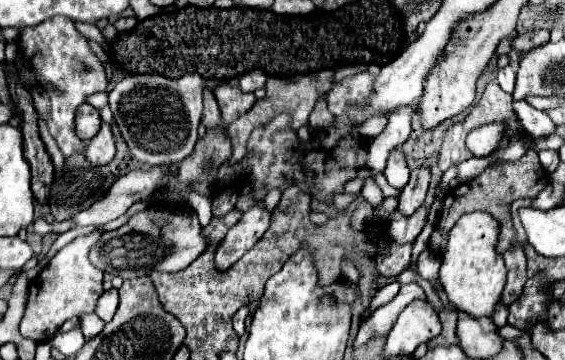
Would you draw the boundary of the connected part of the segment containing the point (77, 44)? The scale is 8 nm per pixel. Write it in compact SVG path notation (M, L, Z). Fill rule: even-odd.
M63 16L49 18L47 22L31 28L23 28L19 32L19 48L27 60L27 66L35 72L35 76L41 80L41 86L49 94L51 106L47 112L47 126L59 150L65 158L71 158L73 154L83 154L83 140L75 134L75 112L87 100L87 96L103 92L107 88L109 80L105 66L93 54L89 40L79 34L75 22Z

